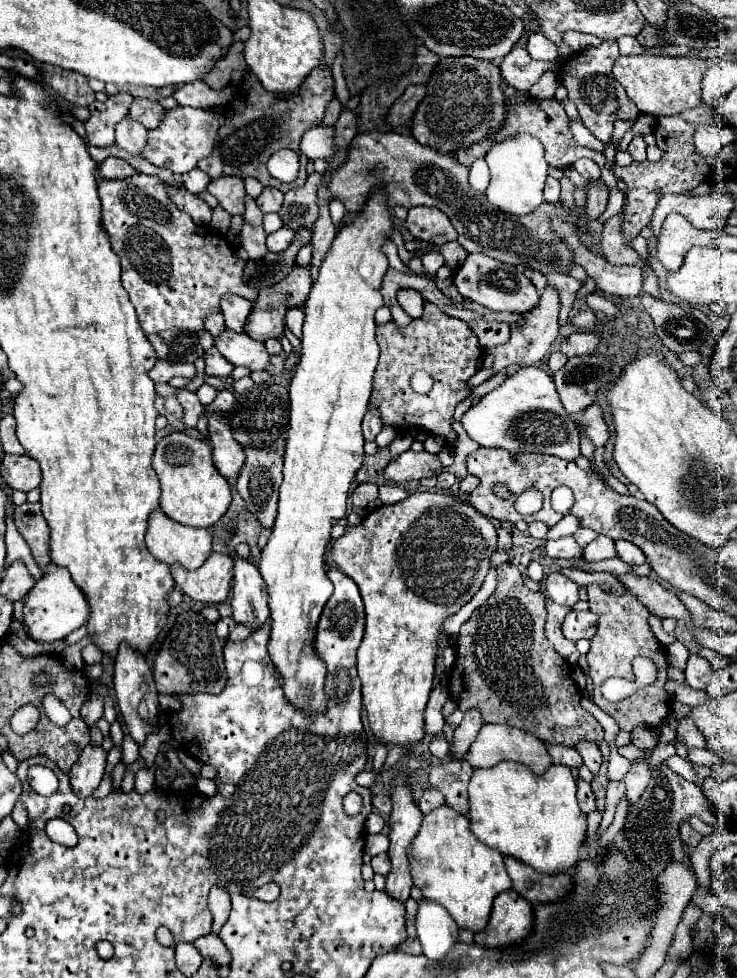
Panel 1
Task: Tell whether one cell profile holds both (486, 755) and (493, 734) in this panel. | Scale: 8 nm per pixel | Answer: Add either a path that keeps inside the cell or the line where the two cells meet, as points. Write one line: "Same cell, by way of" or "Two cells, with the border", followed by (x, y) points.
Same cell, by way of (490, 745)

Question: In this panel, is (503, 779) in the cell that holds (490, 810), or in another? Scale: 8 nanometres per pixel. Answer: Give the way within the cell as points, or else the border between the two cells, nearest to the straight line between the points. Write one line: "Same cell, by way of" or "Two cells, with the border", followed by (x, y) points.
Same cell, by way of (497, 796)

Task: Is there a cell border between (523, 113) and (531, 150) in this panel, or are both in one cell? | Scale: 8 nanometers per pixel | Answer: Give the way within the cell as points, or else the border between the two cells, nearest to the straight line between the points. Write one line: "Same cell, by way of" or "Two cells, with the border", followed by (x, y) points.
Two cells, with the border (484, 159), (494, 144), (501, 143), (509, 137), (528, 133), (540, 141), (544, 149), (545, 159), (550, 168)

